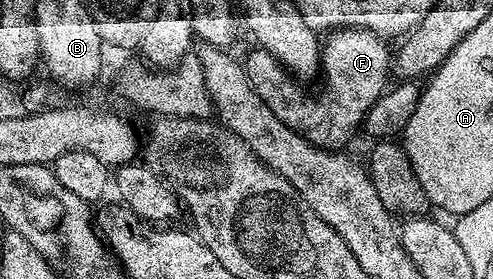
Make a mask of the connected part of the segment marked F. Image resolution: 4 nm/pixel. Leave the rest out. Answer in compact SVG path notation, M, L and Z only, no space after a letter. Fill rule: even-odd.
M340 27L321 43L321 80L323 92L310 95L300 80L286 71L267 51L254 49L245 58L247 76L261 101L281 117L289 129L304 135L315 147L342 148L342 143L355 131L351 119L366 120L367 111L387 90L393 75L393 47L375 31L364 27Z

